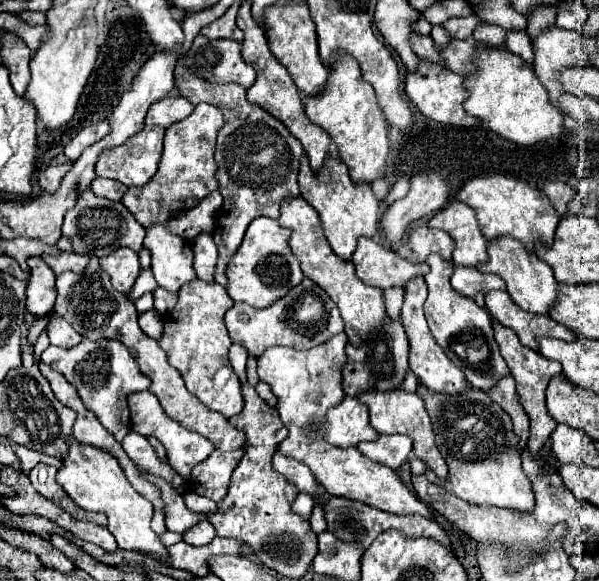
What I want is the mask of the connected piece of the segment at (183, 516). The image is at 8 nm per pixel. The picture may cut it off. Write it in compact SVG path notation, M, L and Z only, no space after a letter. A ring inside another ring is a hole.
M139 468L141 474L145 474L145 478L155 484L159 490L161 490L161 498L165 502L163 506L163 512L165 512L165 526L167 530L171 532L177 532L177 534L183 534L187 532L189 528L193 528L195 524L199 524L201 520L205 520L207 516L205 514L197 514L197 512L191 512L185 502L183 502L183 494L177 492L169 482L165 482L161 476L155 476L155 474L149 474L145 472L143 468Z

